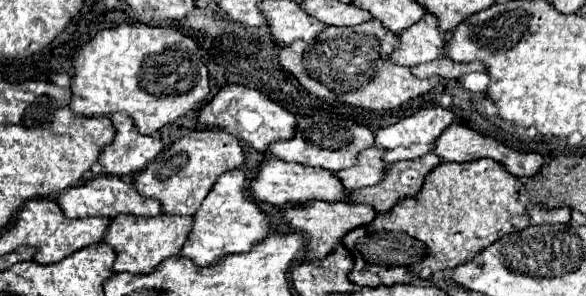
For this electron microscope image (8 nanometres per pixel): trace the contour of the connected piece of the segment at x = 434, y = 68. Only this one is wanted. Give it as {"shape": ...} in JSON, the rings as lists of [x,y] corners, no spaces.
{"shape":[[[438,58],[438,60],[432,60],[432,62],[426,62],[426,64],[418,64],[412,68],[412,74],[416,78],[430,78],[430,76],[440,76],[440,78],[462,78],[464,74],[468,72],[480,72],[484,70],[484,64],[478,64],[478,62],[470,62],[470,64],[458,64],[458,62],[452,62],[448,58]]]}

